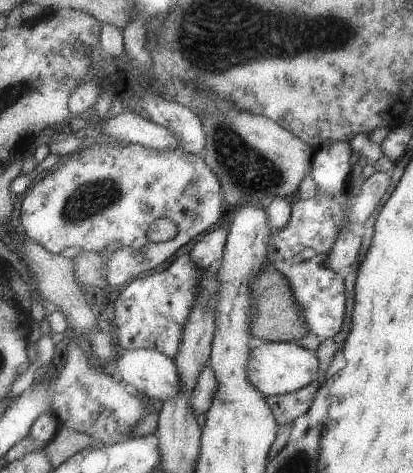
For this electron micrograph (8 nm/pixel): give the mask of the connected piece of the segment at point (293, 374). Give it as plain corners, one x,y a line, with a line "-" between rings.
272,341
253,350
248,371
253,384
267,397
291,394
309,386
321,368
319,356
315,352
311,354
311,349
303,347
299,342

